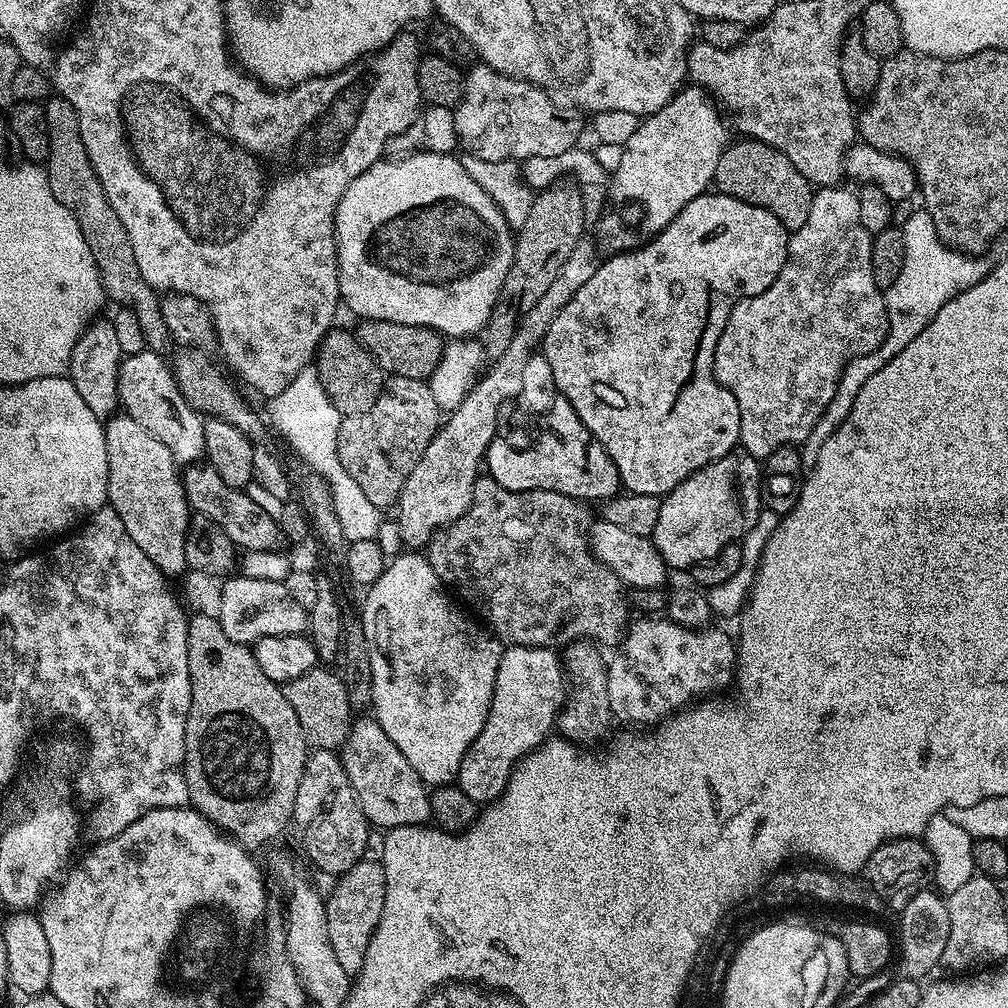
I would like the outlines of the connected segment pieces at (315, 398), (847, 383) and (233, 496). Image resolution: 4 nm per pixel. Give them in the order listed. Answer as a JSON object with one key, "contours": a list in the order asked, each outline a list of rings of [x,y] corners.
{"contours":[[[[315,366],[304,368],[282,390],[282,394],[271,397],[268,410],[277,428],[288,438],[293,450],[309,464],[311,471],[321,476],[330,486],[334,510],[338,512],[338,522],[342,522],[342,530],[348,541],[374,540],[380,529],[382,510],[366,498],[362,486],[346,474],[346,466],[338,458],[338,430],[342,419],[340,411],[330,402],[326,390],[322,386],[322,378],[318,378]]],[[[917,210],[914,214],[910,214],[910,218],[902,227],[904,229],[904,241],[906,242],[906,258],[902,262],[902,274],[898,274],[894,286],[890,286],[884,292],[884,305],[888,314],[886,338],[882,342],[882,346],[878,346],[878,350],[874,350],[865,356],[855,356],[842,370],[842,378],[838,382],[838,390],[834,394],[830,406],[826,406],[822,418],[816,423],[814,430],[810,430],[810,438],[806,438],[804,443],[799,445],[800,460],[803,462],[805,469],[810,470],[818,462],[818,450],[822,450],[826,438],[830,438],[830,434],[834,434],[838,430],[844,413],[852,409],[854,398],[858,398],[858,390],[862,390],[862,382],[866,382],[866,378],[870,378],[870,374],[874,374],[882,365],[888,364],[890,358],[894,358],[894,354],[902,354],[902,350],[906,350],[906,346],[910,346],[910,342],[914,342],[914,338],[918,338],[918,334],[922,334],[922,330],[926,330],[928,323],[935,318],[938,310],[942,310],[942,306],[946,306],[946,302],[950,302],[950,298],[954,298],[962,290],[977,284],[994,267],[993,261],[991,259],[987,260],[989,258],[987,255],[958,252],[944,244],[934,226],[934,218],[930,218],[930,214],[926,210]]],[[[197,462],[185,467],[182,479],[189,509],[195,515],[204,516],[212,524],[217,524],[236,544],[237,549],[244,552],[257,552],[258,550],[275,552],[281,547],[282,535],[278,520],[266,514],[261,506],[255,505],[247,491],[234,486],[226,486],[226,482],[222,482],[220,475],[213,468],[208,467],[207,463]]]]}

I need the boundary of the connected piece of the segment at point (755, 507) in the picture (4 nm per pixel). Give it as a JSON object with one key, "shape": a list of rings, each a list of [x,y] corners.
{"shape":[[[733,450],[690,474],[661,499],[658,526],[654,526],[650,539],[669,569],[691,570],[698,562],[714,558],[728,544],[740,542],[752,526],[761,523],[760,508],[761,461],[746,451]]]}

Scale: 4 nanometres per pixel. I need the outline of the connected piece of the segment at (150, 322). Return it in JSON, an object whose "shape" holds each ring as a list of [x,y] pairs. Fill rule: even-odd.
{"shape":[[[53,94],[43,101],[46,114],[46,126],[50,138],[50,154],[46,161],[46,171],[50,178],[50,190],[54,190],[54,198],[66,206],[76,216],[82,234],[94,254],[94,262],[98,266],[100,281],[104,287],[104,295],[114,305],[128,308],[138,318],[142,337],[151,351],[167,353],[174,341],[168,335],[168,327],[160,313],[161,297],[157,289],[152,288],[142,278],[142,270],[138,270],[138,258],[134,258],[134,246],[130,246],[130,234],[126,234],[126,226],[118,218],[114,206],[106,198],[106,190],[102,190],[102,182],[90,162],[90,154],[86,154],[86,146],[82,142],[78,114],[74,106],[64,96]]]}

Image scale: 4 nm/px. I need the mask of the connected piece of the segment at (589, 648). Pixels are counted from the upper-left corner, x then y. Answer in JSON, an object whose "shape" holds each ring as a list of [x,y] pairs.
{"shape":[[[583,638],[572,641],[562,652],[562,663],[571,688],[558,717],[558,728],[559,731],[564,731],[561,733],[565,739],[571,740],[577,746],[592,746],[592,743],[602,739],[607,734],[608,727],[614,724],[610,710],[610,694],[606,690],[608,660],[600,651],[602,648],[599,643]]]}

